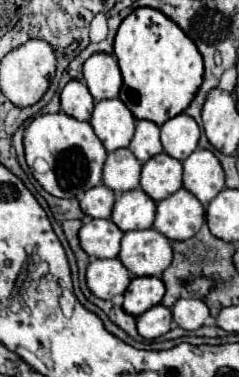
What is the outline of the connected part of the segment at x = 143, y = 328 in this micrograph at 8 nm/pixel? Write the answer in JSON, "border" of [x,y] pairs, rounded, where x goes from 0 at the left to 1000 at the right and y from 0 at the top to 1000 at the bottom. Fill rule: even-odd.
{"border":[[[644,809],[636,820],[619,820],[611,830],[594,830],[569,846],[569,867],[577,867],[577,883],[611,905],[644,905],[644,899],[678,894],[686,883],[703,883],[720,873],[711,820],[678,814],[678,809]]]}

